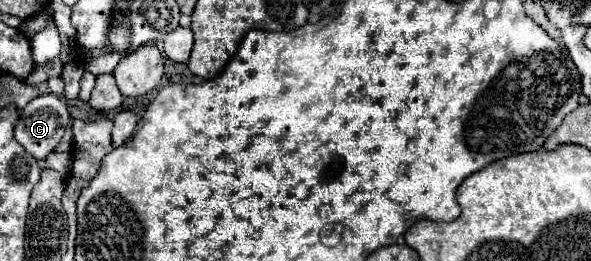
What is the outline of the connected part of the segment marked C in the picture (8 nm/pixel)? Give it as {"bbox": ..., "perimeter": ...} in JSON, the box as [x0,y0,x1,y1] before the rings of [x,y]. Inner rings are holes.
{"bbox":[16,95,70,159],"perimeter":[[[40,95],[32,99],[16,123],[16,141],[24,145],[36,159],[56,151],[66,127],[70,123],[68,105],[56,95]]]}

